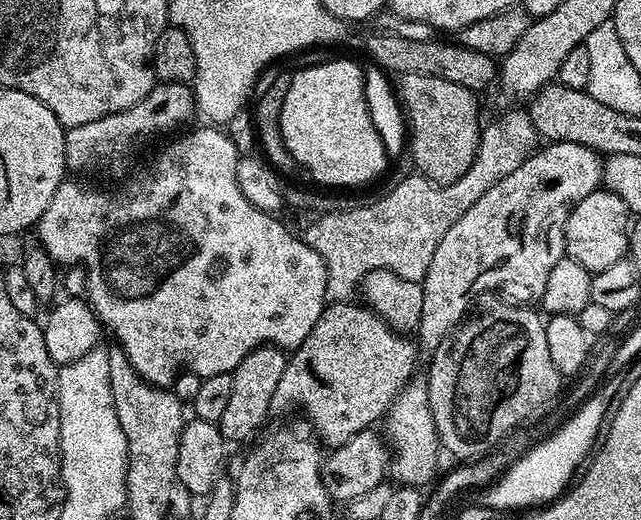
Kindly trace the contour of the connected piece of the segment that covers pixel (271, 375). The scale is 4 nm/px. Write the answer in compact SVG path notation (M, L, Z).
M265 346L254 349L232 372L230 398L226 401L226 410L222 413L219 430L225 441L248 440L264 424L264 419L272 412L274 390L282 379L282 370L286 370L288 356L281 349Z

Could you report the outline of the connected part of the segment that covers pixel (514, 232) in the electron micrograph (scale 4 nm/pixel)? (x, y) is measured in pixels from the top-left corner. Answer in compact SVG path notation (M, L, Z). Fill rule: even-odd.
M548 142L524 160L514 174L506 174L502 182L490 186L446 230L446 238L438 242L438 250L430 258L423 282L421 320L414 331L420 335L419 351L433 352L465 319L472 299L487 288L508 288L507 299L520 306L538 302L554 262L566 255L564 227L569 211L601 184L601 153L578 146L578 142Z

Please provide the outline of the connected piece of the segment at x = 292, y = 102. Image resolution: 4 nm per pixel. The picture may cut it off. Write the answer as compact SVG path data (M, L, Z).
M328 60L325 64L312 64L301 72L293 71L290 90L286 90L286 102L282 102L280 129L288 152L301 169L304 167L317 180L317 185L352 190L360 186L356 184L368 184L384 172L386 153L366 106L364 68L352 60Z

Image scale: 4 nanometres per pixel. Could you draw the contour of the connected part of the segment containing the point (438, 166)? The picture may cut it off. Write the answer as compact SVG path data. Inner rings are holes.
M406 74L398 80L398 99L406 117L410 155L419 175L434 184L449 184L462 178L475 162L480 145L482 119L477 93L455 82L446 82L446 78Z

